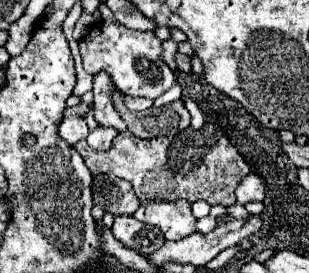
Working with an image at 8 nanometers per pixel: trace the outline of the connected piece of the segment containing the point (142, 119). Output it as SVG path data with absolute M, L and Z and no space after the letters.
M112 88L114 106L120 118L126 122L128 130L138 138L152 138L152 136L174 136L190 126L190 114L184 104L172 102L162 108L150 108L144 112L130 112L124 106L124 94Z

